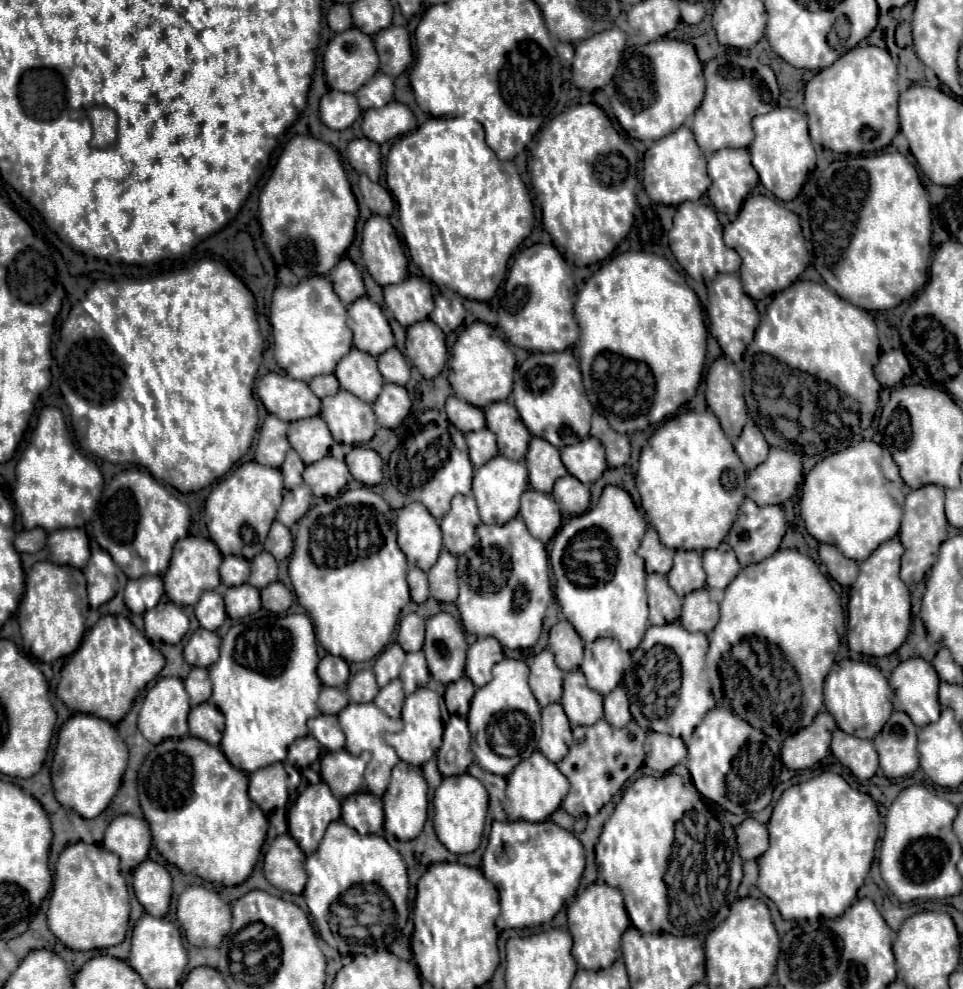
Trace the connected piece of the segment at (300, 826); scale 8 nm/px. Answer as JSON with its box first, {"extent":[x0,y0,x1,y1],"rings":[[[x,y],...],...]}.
{"extent":[288,785,340,855],"rings":[[[324,785],[306,787],[288,813],[290,835],[298,841],[306,855],[312,855],[328,823],[340,819],[340,801]]]}

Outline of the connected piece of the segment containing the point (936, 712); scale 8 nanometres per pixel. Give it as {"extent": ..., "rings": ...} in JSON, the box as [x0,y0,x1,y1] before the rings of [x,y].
{"extent":[888,657,940,727],"rings":[[[922,657],[906,659],[892,671],[888,681],[912,723],[922,727],[940,717],[938,675],[932,663]]]}

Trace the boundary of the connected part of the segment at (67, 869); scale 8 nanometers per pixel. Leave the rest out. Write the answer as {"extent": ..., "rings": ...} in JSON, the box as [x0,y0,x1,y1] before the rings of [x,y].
{"extent":[48,841,130,951],"rings":[[[82,841],[68,845],[56,863],[54,887],[50,895],[48,927],[74,951],[106,949],[124,941],[130,919],[130,901],[126,881],[120,873],[118,859],[104,847]]]}

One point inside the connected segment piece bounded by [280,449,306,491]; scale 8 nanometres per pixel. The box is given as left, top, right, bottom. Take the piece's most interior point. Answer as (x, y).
(293, 467)

